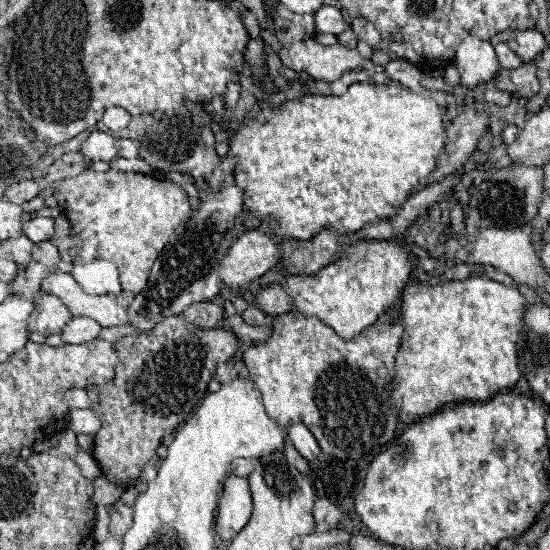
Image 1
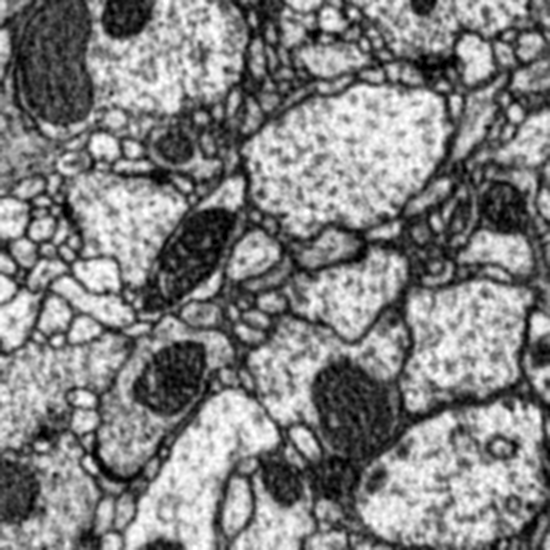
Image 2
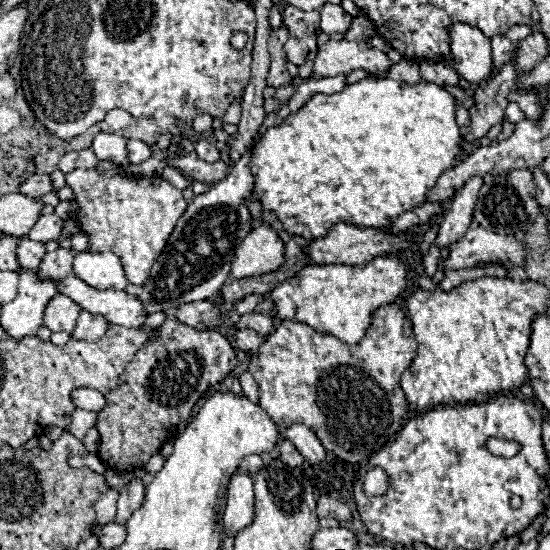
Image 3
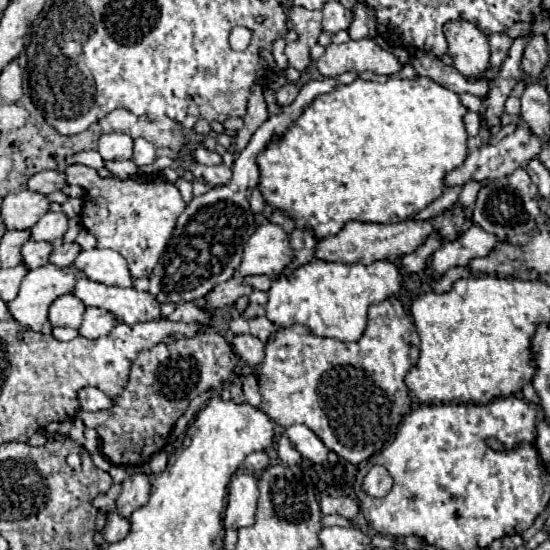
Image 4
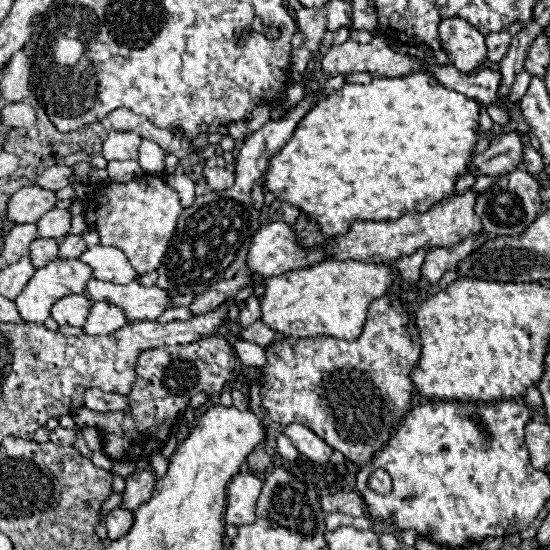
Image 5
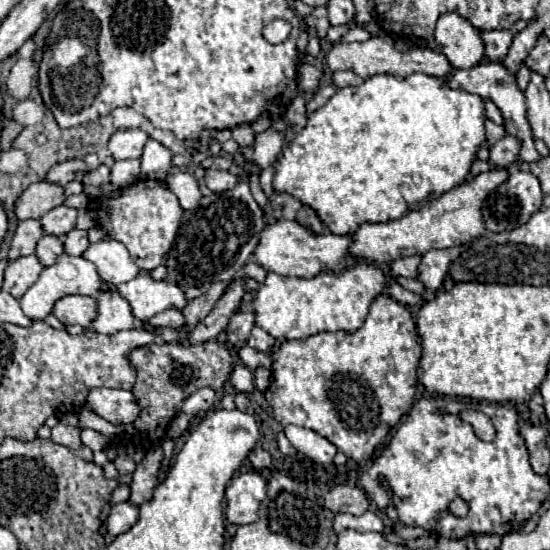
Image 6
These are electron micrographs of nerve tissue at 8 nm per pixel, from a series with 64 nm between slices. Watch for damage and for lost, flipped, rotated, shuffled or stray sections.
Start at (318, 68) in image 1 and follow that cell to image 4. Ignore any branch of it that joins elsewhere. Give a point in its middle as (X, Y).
(365, 55)

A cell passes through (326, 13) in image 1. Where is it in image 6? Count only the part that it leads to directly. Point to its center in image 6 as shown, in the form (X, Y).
(341, 12)

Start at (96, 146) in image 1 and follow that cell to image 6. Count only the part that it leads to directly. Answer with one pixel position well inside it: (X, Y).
(128, 144)

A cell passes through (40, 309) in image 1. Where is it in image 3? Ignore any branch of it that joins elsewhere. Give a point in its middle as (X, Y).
(61, 315)

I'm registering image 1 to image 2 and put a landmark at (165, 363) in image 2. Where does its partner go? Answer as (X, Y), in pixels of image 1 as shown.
(165, 363)

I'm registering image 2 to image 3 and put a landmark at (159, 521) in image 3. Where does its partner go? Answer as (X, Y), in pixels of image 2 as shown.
(159, 521)

